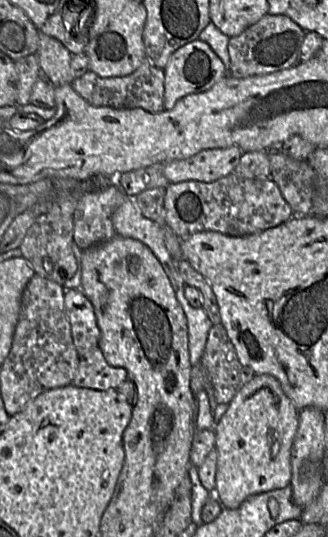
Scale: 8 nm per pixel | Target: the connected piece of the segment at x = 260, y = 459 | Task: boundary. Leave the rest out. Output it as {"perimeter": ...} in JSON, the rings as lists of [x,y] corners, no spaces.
{"perimeter":[[[256,374],[228,403],[228,409],[215,426],[218,452],[215,497],[223,508],[236,509],[249,496],[291,484],[291,451],[299,426],[299,411],[283,391],[280,382],[269,374]]]}

